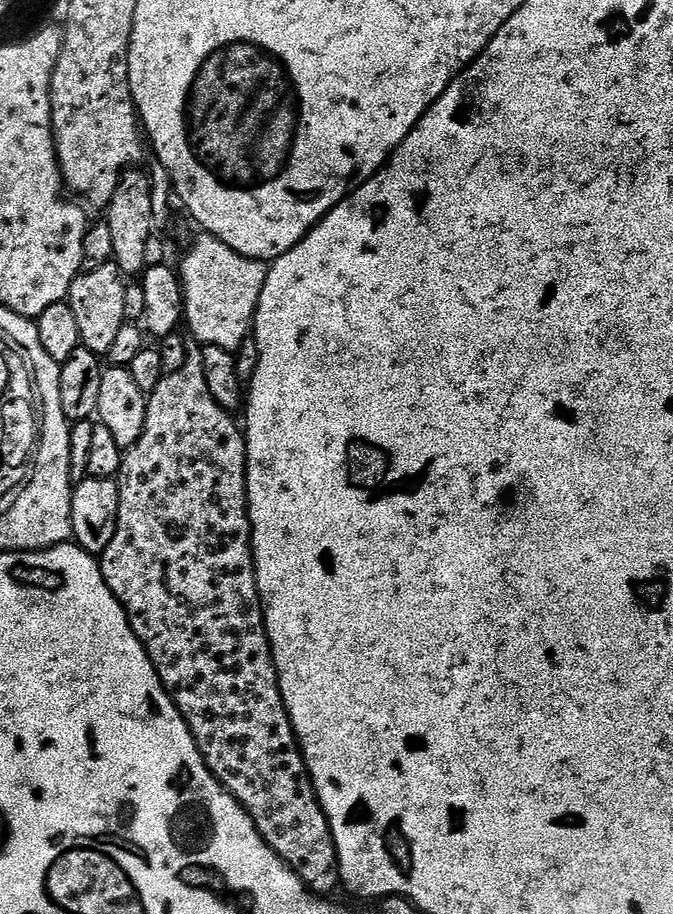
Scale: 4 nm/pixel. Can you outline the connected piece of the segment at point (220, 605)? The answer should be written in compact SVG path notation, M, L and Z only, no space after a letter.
M189 347L185 364L177 373L163 376L156 389L147 393L147 398L146 426L142 430L142 438L133 448L125 451L120 467L122 479L119 481L120 505L116 533L110 546L106 546L104 553L98 557L100 569L106 578L106 586L110 586L110 590L128 615L130 626L148 651L148 656L158 670L161 682L164 683L164 689L172 696L172 701L178 706L182 718L188 723L192 737L200 747L200 753L204 755L206 766L219 778L231 796L246 809L254 826L258 826L264 841L295 870L305 886L316 895L327 897L335 888L341 887L340 863L328 819L319 798L316 797L312 780L308 777L308 768L304 764L303 754L300 753L300 743L296 740L296 732L284 705L272 657L272 643L268 641L268 631L264 628L264 605L260 603L256 567L252 561L252 527L248 517L248 446L245 433L237 417L218 406L218 402L214 402L214 394L210 394L210 386L206 386L203 347Z

